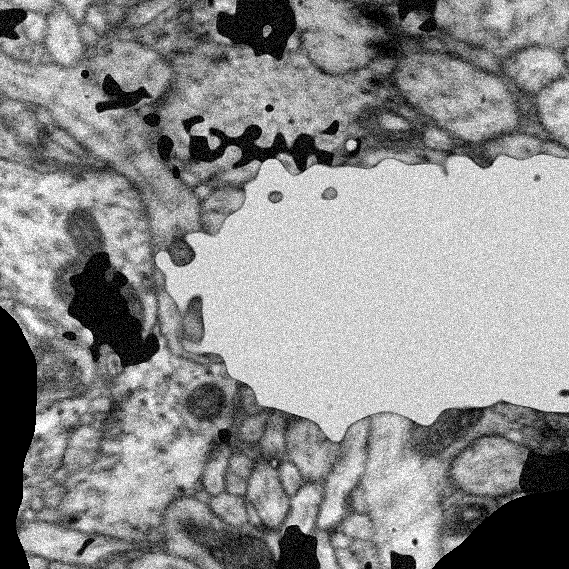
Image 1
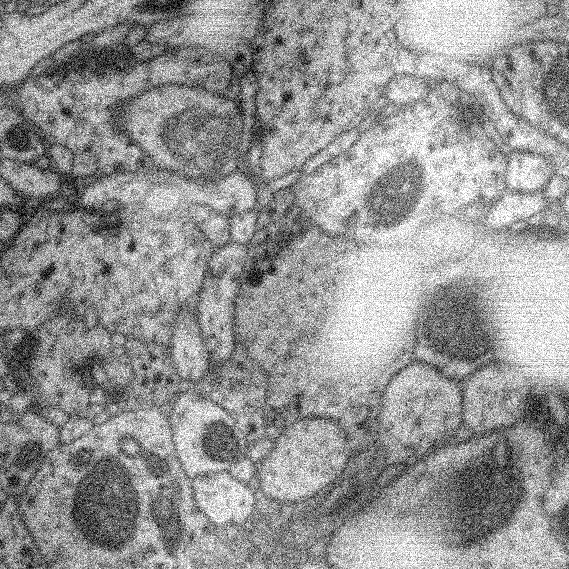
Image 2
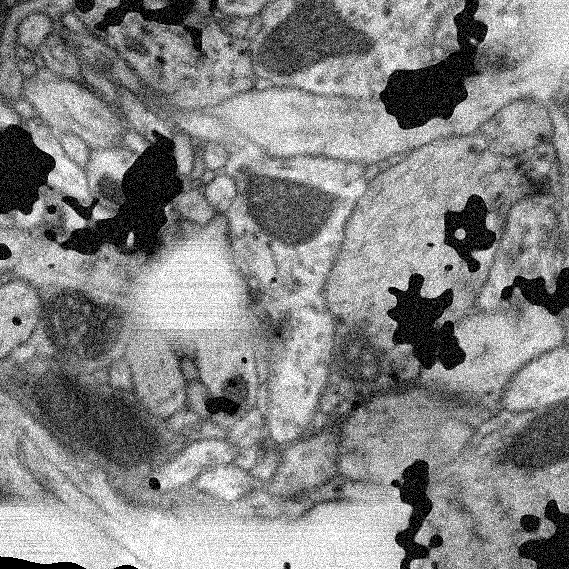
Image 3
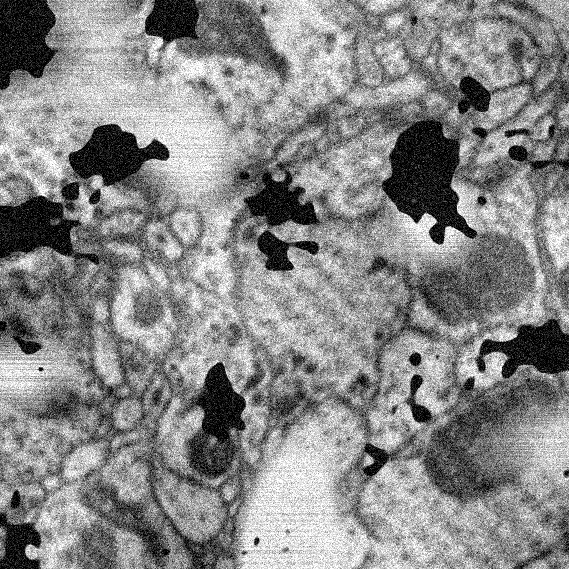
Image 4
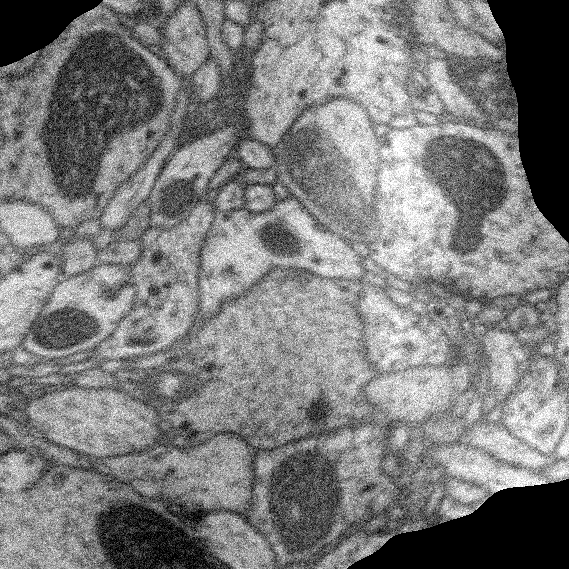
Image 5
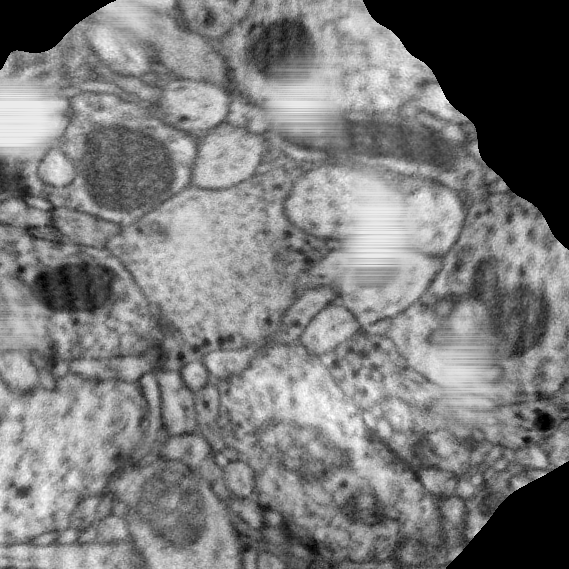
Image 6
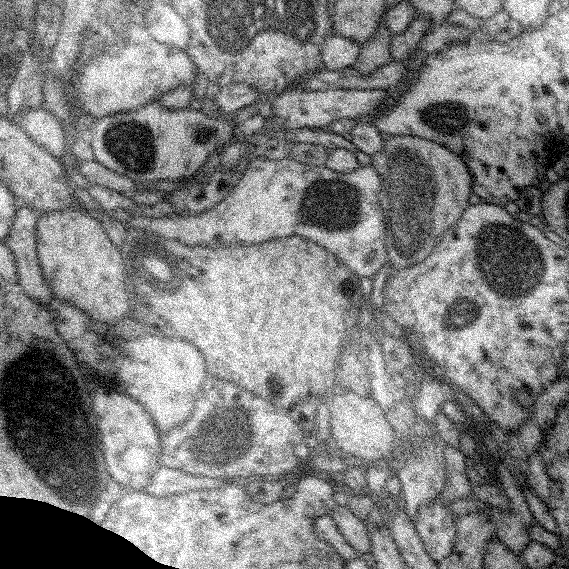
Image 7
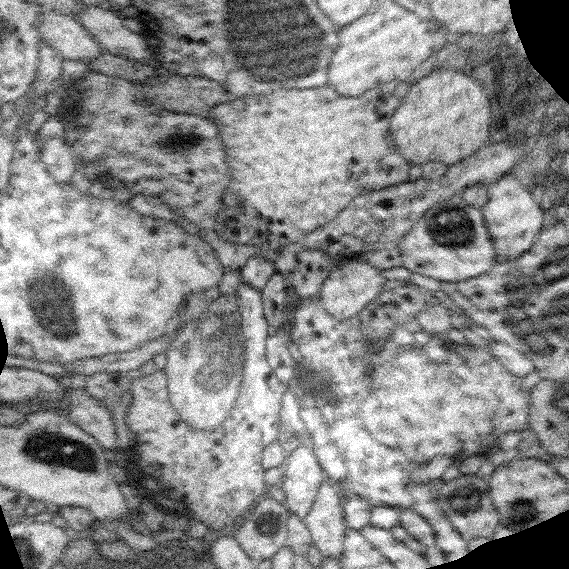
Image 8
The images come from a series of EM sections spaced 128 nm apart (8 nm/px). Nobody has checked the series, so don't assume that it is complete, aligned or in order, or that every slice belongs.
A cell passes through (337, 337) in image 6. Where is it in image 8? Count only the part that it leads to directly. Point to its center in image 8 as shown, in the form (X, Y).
(343, 295)

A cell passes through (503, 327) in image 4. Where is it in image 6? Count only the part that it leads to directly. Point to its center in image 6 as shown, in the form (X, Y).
(198, 107)

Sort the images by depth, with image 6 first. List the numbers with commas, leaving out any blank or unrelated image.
6, 2, 8, 4, 5, 7, 1, 3

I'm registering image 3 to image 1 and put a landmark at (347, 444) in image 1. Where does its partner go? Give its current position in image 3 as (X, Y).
(103, 213)

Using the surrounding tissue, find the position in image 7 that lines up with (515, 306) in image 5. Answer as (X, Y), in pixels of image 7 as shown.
(460, 408)

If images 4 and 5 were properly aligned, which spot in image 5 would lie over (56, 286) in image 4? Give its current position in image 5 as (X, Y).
(176, 110)

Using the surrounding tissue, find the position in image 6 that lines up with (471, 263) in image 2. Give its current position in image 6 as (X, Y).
(74, 200)

